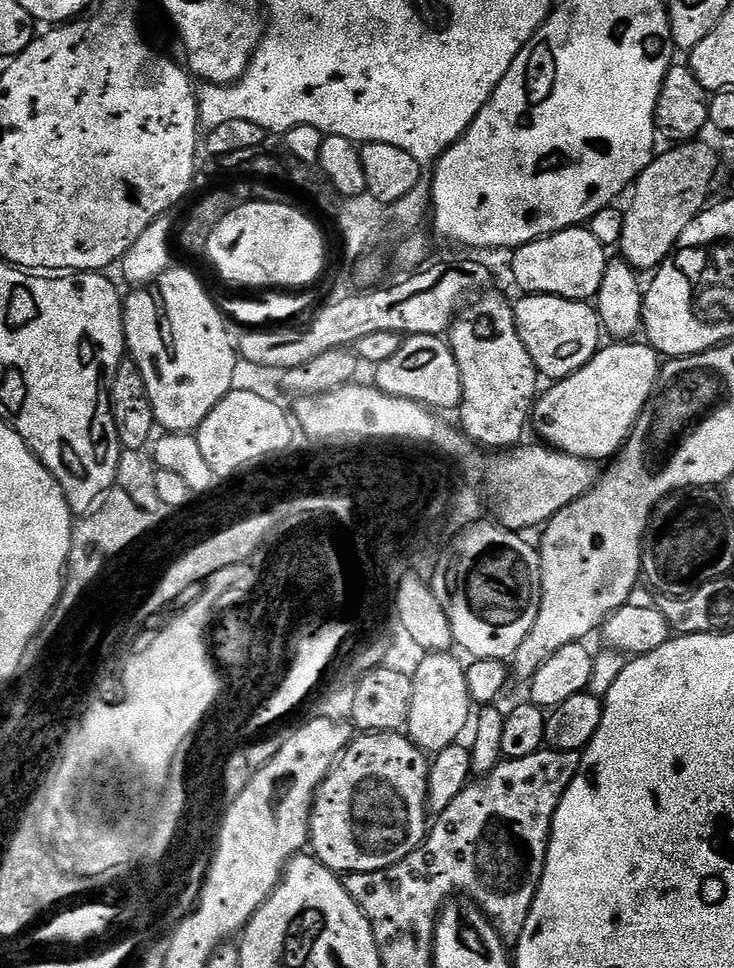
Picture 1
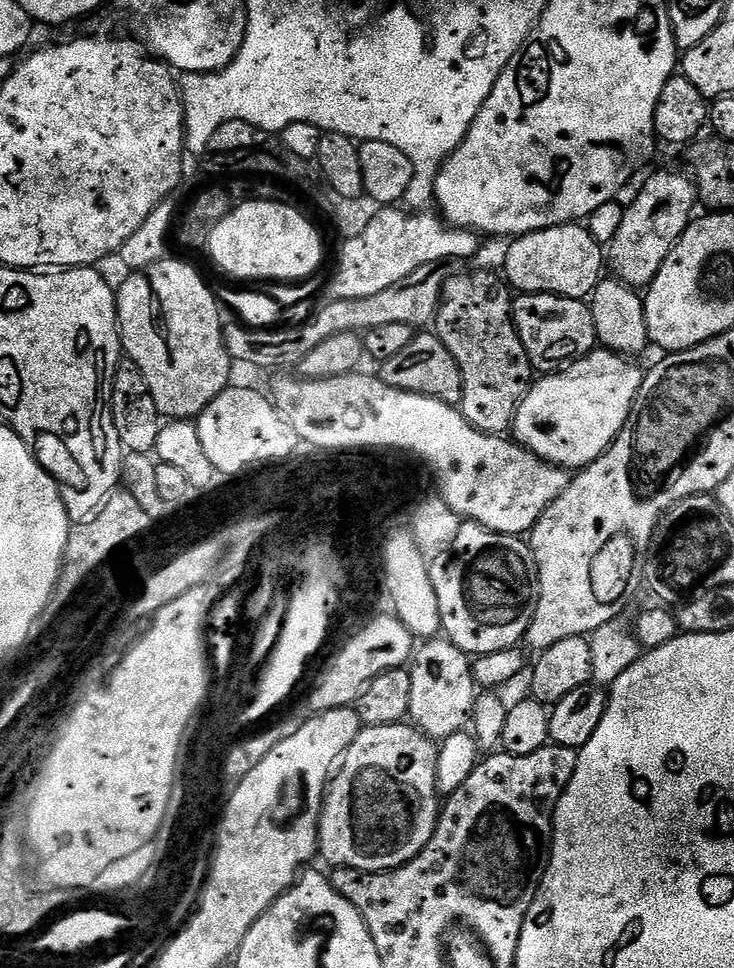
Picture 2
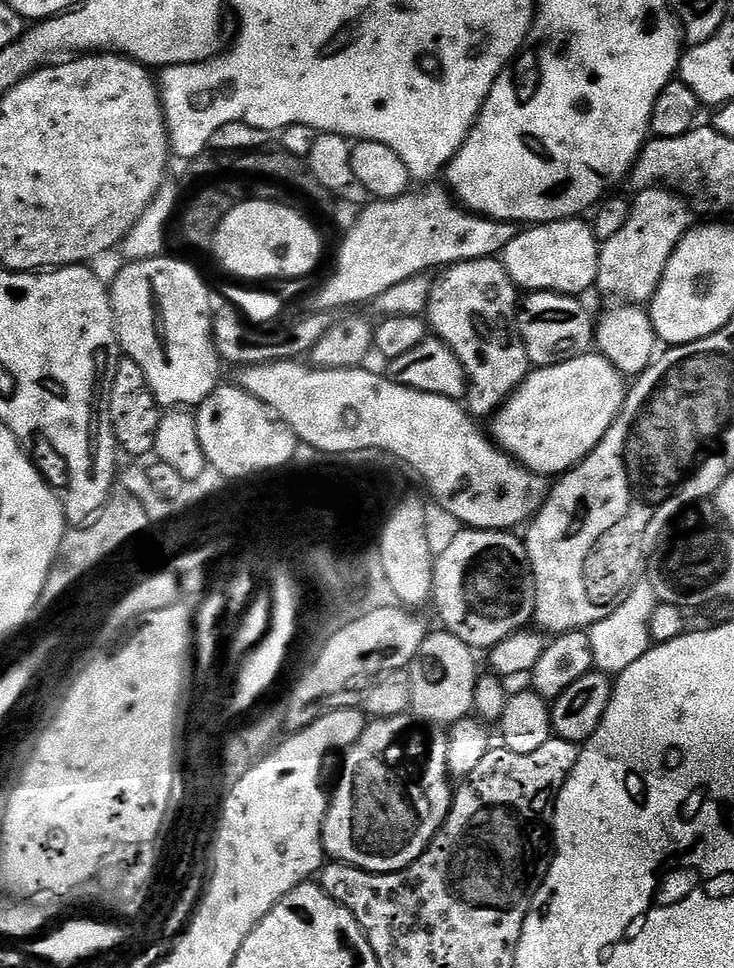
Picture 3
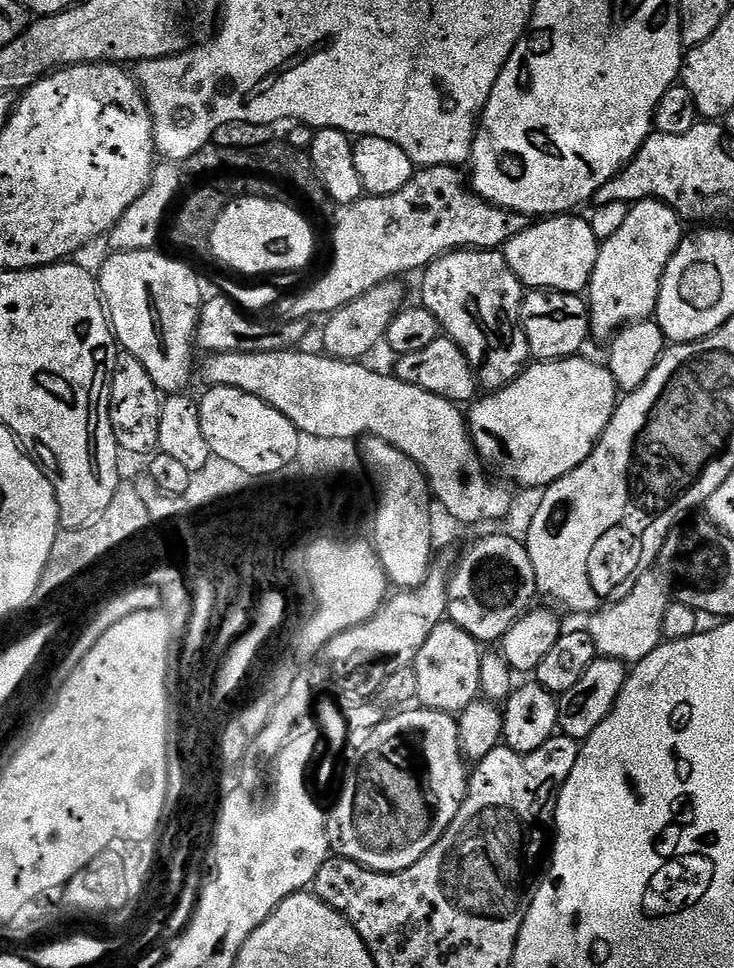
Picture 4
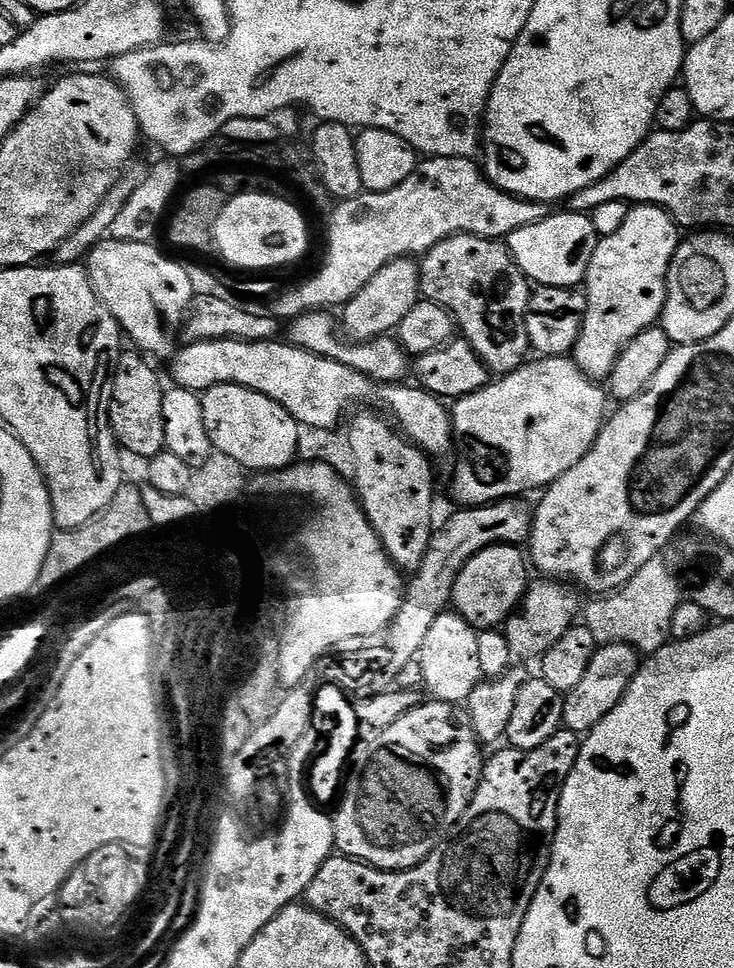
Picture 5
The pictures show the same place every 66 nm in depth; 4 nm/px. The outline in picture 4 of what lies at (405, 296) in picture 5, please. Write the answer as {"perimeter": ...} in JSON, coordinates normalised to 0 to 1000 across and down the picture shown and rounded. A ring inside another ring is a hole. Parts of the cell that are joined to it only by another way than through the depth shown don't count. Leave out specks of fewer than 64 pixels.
{"perimeter":[[[544,288],[520,291],[510,295],[510,300],[493,304],[493,308],[482,308],[482,312],[451,323],[440,332],[440,335],[443,334],[440,363],[455,372],[490,374],[501,370],[496,368],[504,367],[516,355],[519,358],[525,354],[523,346],[531,333],[537,333],[537,329],[553,314],[550,298],[545,293],[549,292]]]}

